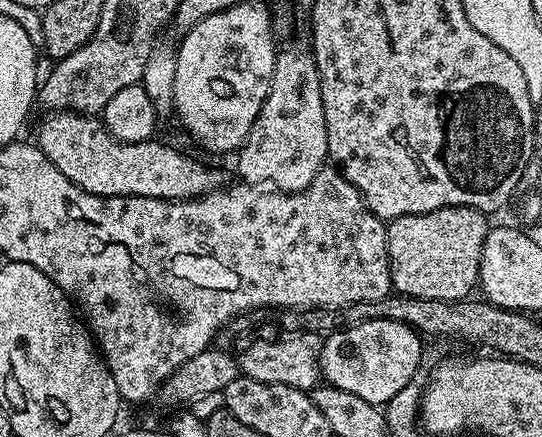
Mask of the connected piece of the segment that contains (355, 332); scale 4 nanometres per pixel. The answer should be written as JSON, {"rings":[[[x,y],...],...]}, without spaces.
{"rings":[[[370,319],[368,323],[335,330],[323,339],[320,373],[327,385],[354,392],[354,396],[383,407],[417,377],[420,353],[424,350],[420,341],[421,335],[411,326],[392,319]]]}

